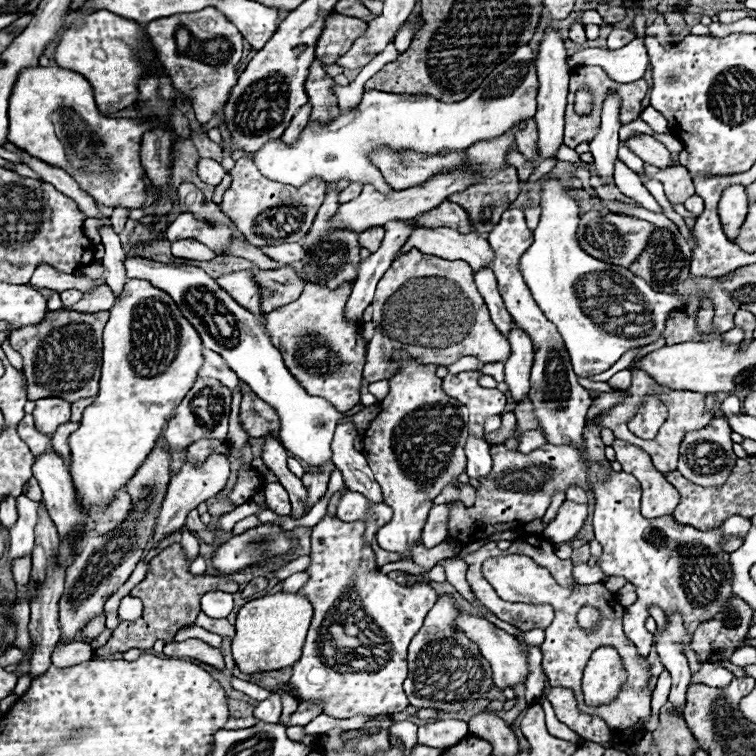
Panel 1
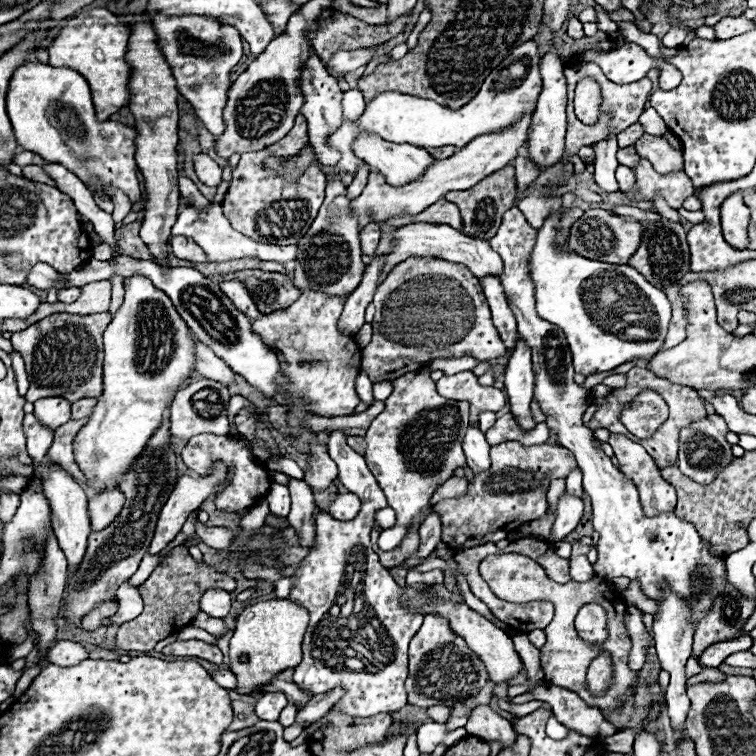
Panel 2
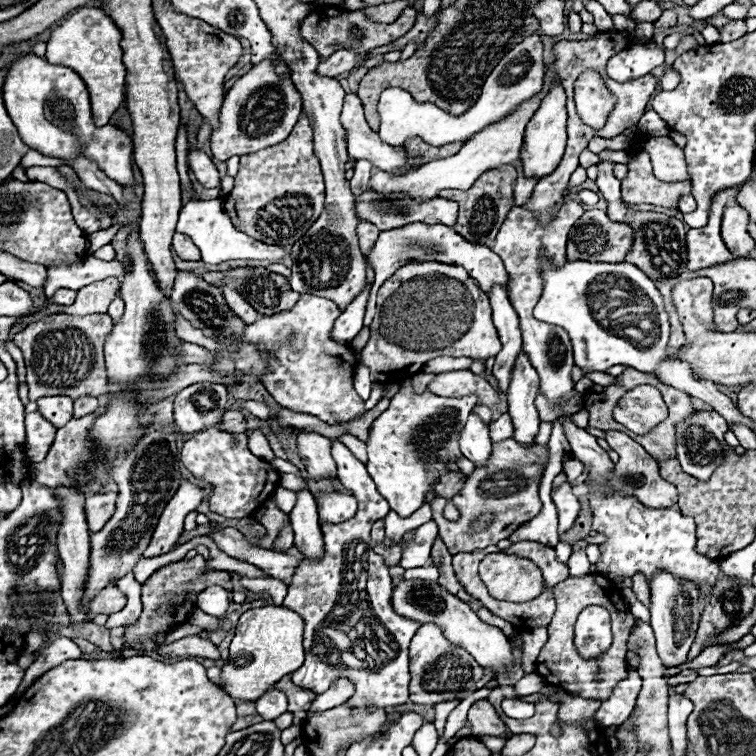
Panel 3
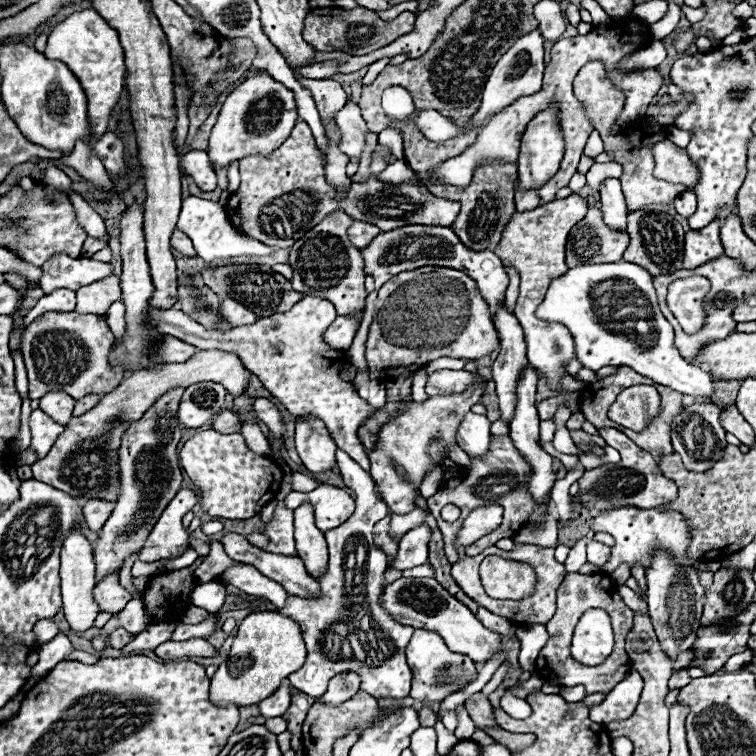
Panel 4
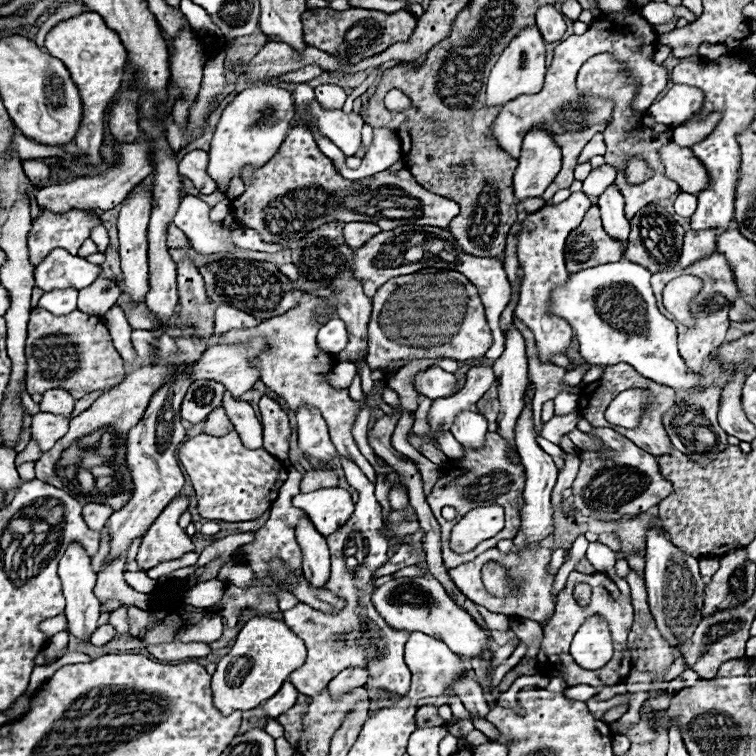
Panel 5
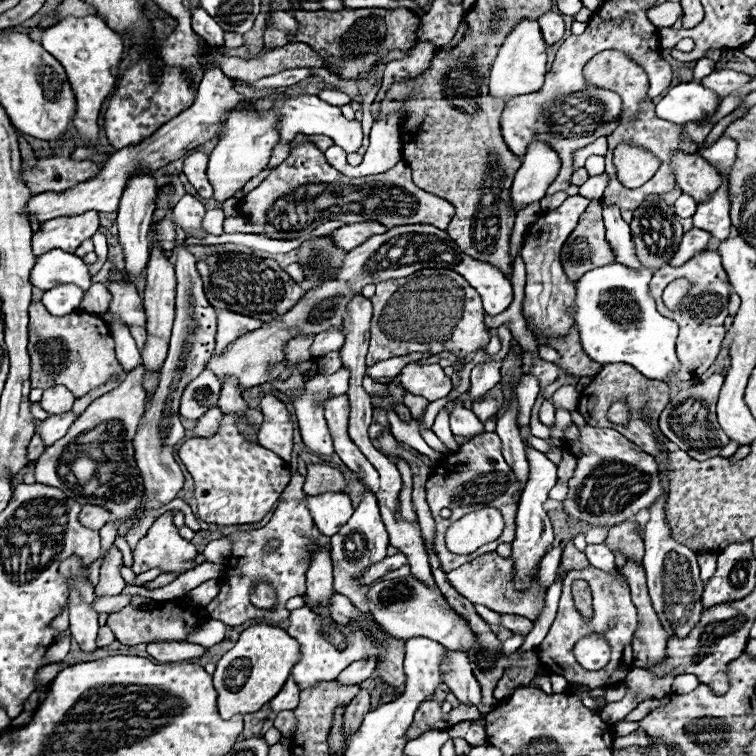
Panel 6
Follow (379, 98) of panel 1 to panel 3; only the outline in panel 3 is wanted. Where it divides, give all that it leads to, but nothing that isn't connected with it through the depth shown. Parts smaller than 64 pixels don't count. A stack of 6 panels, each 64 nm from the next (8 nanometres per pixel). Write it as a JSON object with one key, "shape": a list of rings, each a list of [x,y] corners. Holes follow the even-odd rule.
{"shape":[[[538,34],[524,38],[518,46],[514,46],[500,64],[492,70],[482,86],[480,98],[460,116],[452,116],[440,110],[432,102],[416,102],[406,90],[388,88],[380,94],[378,100],[378,116],[380,116],[379,136],[381,140],[392,146],[403,146],[410,138],[420,138],[430,146],[444,146],[452,142],[466,142],[480,130],[504,120],[512,114],[522,102],[534,98],[542,90],[544,78],[544,62],[542,62],[542,42]]]}

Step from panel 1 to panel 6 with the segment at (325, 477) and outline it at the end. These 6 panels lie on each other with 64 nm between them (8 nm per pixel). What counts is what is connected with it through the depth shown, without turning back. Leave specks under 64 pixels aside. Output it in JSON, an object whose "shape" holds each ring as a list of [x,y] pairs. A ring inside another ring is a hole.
{"shape":[[[344,366],[338,372],[328,376],[314,374],[308,386],[304,388],[304,394],[300,394],[298,400],[294,400],[302,442],[314,454],[320,454],[320,456],[334,454],[332,436],[324,420],[322,400],[328,394],[344,394],[348,390],[348,380],[350,380],[350,370]]]}

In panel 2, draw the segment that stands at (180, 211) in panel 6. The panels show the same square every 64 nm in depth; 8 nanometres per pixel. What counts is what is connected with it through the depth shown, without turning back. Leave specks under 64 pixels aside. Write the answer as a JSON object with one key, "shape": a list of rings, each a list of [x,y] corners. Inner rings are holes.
{"shape":[[[212,202],[210,210],[196,210],[196,208],[186,208],[178,214],[176,224],[172,226],[172,236],[186,236],[192,238],[198,246],[202,246],[208,254],[210,262],[224,262],[230,258],[250,258],[250,256],[258,256],[262,260],[272,260],[272,262],[290,262],[296,260],[296,244],[290,246],[278,246],[278,244],[258,244],[252,242],[250,238],[244,238],[244,234],[236,232],[228,218],[224,218],[220,204]]]}

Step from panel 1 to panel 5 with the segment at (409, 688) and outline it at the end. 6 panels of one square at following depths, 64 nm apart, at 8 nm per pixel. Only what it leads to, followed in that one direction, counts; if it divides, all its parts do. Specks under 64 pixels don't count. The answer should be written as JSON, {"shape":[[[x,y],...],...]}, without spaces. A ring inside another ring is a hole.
{"shape":[[[412,632],[408,642],[406,642],[406,664],[412,672],[412,686],[408,692],[410,700],[420,700],[420,698],[436,698],[446,692],[446,688],[452,688],[454,682],[458,682],[462,676],[472,676],[472,666],[470,660],[460,658],[458,654],[450,652],[444,642],[440,642],[434,636],[422,634],[422,632]]]}

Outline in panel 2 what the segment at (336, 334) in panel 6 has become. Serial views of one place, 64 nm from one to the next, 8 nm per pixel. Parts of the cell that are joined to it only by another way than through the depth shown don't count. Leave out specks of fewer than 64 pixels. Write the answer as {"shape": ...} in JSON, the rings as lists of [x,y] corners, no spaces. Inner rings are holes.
{"shape":[[[376,256],[366,266],[362,282],[358,284],[358,288],[346,300],[344,312],[340,316],[340,330],[348,330],[348,334],[356,334],[362,328],[362,324],[364,324],[364,310],[372,302],[372,296],[376,292],[378,278],[380,278],[382,268],[384,268],[384,260],[386,260],[384,256]]]}

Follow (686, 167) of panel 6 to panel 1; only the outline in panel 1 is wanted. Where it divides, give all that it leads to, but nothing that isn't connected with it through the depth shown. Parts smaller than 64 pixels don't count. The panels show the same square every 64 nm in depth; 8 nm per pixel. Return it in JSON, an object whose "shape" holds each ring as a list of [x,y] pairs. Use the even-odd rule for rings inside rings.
{"shape":[[[648,134],[630,136],[624,142],[624,146],[628,146],[638,158],[642,158],[642,162],[652,164],[656,168],[668,168],[668,162],[672,160],[672,154],[664,148],[664,144],[660,144],[656,138]]]}

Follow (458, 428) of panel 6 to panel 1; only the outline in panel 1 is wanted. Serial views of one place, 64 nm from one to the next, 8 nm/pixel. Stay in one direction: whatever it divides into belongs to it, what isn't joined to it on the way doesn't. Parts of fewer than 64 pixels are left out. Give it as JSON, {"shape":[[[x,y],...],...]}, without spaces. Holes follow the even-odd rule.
{"shape":[[[468,438],[466,446],[466,456],[468,456],[468,468],[466,474],[470,478],[484,478],[492,472],[492,458],[490,458],[490,444],[482,438]]]}

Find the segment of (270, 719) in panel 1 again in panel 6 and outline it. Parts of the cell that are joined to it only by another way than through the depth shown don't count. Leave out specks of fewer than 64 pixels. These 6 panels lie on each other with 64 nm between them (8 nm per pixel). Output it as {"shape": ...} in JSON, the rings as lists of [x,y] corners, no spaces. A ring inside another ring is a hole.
{"shape":[[[288,678],[282,690],[270,700],[272,712],[278,714],[282,710],[294,710],[298,706],[298,696],[300,696],[300,688],[296,686],[296,682],[292,682],[292,678]]]}

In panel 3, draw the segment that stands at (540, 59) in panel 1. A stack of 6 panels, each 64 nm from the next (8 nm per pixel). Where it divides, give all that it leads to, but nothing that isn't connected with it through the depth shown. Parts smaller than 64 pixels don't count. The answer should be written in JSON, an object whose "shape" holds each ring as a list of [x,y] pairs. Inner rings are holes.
{"shape":[[[552,82],[550,92],[542,98],[540,108],[536,110],[536,114],[526,126],[526,138],[524,138],[524,146],[520,152],[526,176],[544,178],[552,174],[562,160],[564,148],[566,148],[566,94],[560,82]]]}

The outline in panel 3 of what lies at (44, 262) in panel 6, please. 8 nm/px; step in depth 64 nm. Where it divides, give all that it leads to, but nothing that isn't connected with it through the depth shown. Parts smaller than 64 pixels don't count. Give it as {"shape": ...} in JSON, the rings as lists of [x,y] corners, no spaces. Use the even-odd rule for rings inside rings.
{"shape":[[[84,258],[84,262],[76,262],[72,266],[50,266],[48,268],[48,286],[44,286],[46,298],[52,298],[58,288],[70,288],[80,290],[92,282],[116,276],[124,278],[128,272],[128,266],[120,260],[100,262],[98,258]]]}

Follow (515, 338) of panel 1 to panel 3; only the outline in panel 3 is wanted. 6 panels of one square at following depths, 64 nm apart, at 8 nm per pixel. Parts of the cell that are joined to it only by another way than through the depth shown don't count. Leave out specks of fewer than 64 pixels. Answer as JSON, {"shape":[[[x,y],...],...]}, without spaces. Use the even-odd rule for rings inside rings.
{"shape":[[[520,352],[518,356],[520,358],[516,358],[512,368],[506,400],[508,414],[514,424],[514,440],[528,446],[534,444],[534,436],[540,424],[534,406],[534,398],[538,396],[538,374],[524,352]]]}

